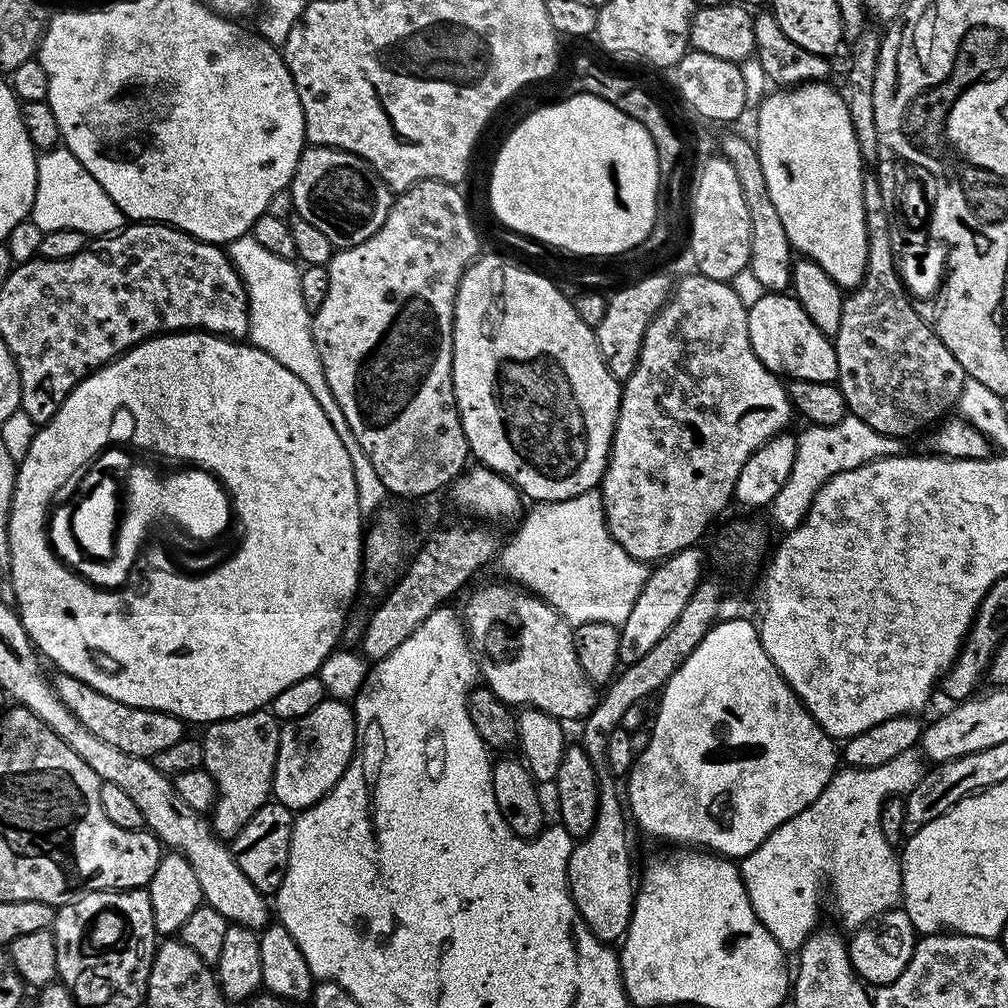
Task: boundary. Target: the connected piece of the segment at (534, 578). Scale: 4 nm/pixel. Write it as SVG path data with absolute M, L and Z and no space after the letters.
M599 491L537 503L526 516L527 512L512 541L500 549L500 572L509 576L504 578L547 600L573 626L582 622L624 624L642 594L650 568L645 561L630 558L610 534Z

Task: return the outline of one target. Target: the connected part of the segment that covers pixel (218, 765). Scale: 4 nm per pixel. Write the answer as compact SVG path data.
M261 710L235 716L229 720L215 721L203 729L202 743L204 746L204 769L214 778L216 783L216 803L212 805L210 813L210 823L212 831L221 840L231 841L233 836L258 814L258 810L266 803L269 803L272 796L272 779L276 769L276 759L278 758L278 746L280 745L280 730L282 724L272 715L271 711Z

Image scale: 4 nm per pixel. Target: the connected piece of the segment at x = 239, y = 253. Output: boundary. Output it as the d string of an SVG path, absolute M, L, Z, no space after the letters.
M251 234L239 236L227 245L226 251L248 291L250 326L247 339L252 347L261 348L270 354L270 358L274 358L274 362L282 362L282 366L286 366L294 378L306 382L306 390L314 394L318 406L322 406L322 414L330 418L330 426L334 426L339 436L347 437L350 422L346 422L346 414L342 414L342 406L338 406L338 398L334 398L330 382L326 382L326 370L322 370L322 358L318 358L318 346L314 346L313 313L308 312L306 302L302 302L300 268L291 260L270 254L266 246L254 242Z

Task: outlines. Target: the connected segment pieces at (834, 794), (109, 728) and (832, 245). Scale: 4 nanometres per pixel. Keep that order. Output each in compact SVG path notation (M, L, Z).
M845 767L837 771L813 804L794 814L794 818L782 822L782 826L771 832L758 850L739 861L740 877L748 891L750 906L754 906L754 914L758 914L762 926L770 930L785 953L799 953L800 947L816 931L816 919L820 916L820 887L827 872L836 908L849 930L871 924L901 903L900 864L892 853L895 852L893 845L888 843L886 834L882 834L879 820L885 799L884 785L878 782L877 769Z
M63 674L57 677L57 680L54 680L56 697L69 708L74 718L78 718L82 726L86 726L86 730L91 730L97 738L111 742L112 745L118 746L118 750L126 750L126 754L151 758L161 750L174 746L174 742L185 739L185 721L178 719L174 714L158 712L155 708L126 706L126 702L106 698L106 694L86 686L78 678Z
M812 81L808 84L795 85L787 89L777 89L767 93L756 108L756 136L754 143L758 150L758 158L762 162L762 175L766 177L766 187L770 189L770 198L774 207L778 209L778 215L782 218L782 226L786 226L786 238L790 238L793 249L801 257L813 260L834 278L838 287L845 290L857 288L864 280L864 267L868 261L868 227L864 217L864 177L866 165L860 156L858 138L855 137L853 123L850 121L850 114L847 99L830 87L825 81Z

